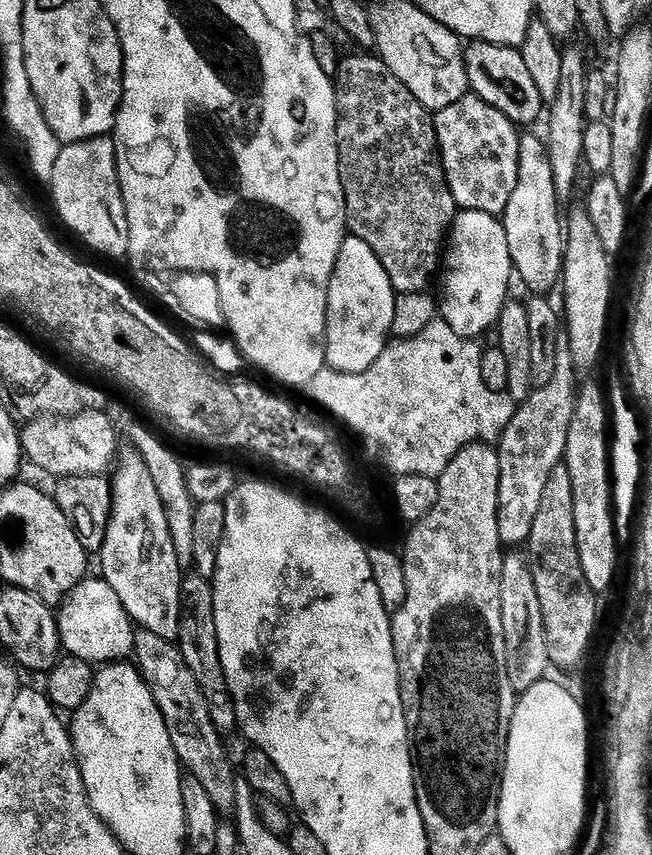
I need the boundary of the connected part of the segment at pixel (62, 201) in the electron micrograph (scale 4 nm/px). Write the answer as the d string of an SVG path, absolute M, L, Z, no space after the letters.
M108 136L80 140L77 144L65 143L54 165L50 187L57 214L78 239L112 260L128 256L130 226L126 222L126 202L118 178L116 146Z

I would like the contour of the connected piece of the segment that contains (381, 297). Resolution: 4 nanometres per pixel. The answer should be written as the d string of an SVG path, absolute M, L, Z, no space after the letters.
M354 235L344 237L344 245L340 247L338 262L334 266L334 274L328 283L328 329L324 339L324 358L327 367L342 374L362 374L378 362L378 358L390 343L392 323L394 322L394 306L396 293L392 289L390 274L382 270L382 262L378 262L378 254L362 242L362 238Z

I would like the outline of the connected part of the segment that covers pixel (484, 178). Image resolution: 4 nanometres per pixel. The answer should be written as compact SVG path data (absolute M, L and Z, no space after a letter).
M469 94L435 113L436 137L440 143L440 160L444 164L444 173L454 194L457 209L482 210L491 216L500 216L506 210L514 186L518 186L518 154L520 153L521 129L502 110L494 110L490 102L482 102L474 94Z

